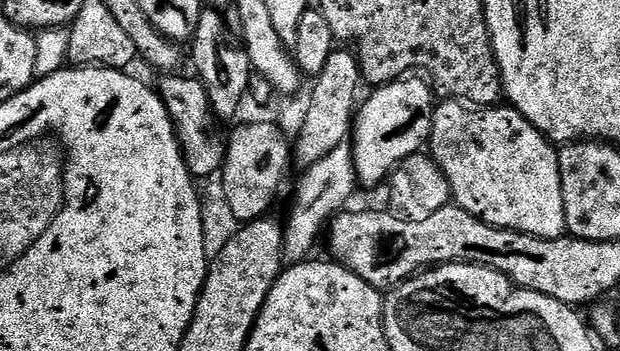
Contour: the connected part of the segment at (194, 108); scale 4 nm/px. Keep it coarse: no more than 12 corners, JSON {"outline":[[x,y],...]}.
{"outline":[[162,75],[161,101],[189,173],[225,165],[227,136],[203,82]]}

